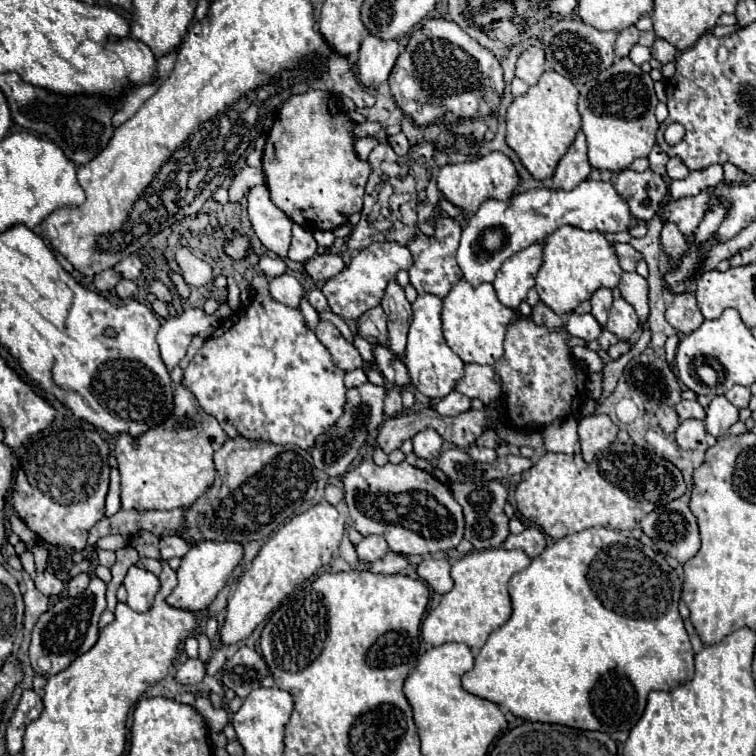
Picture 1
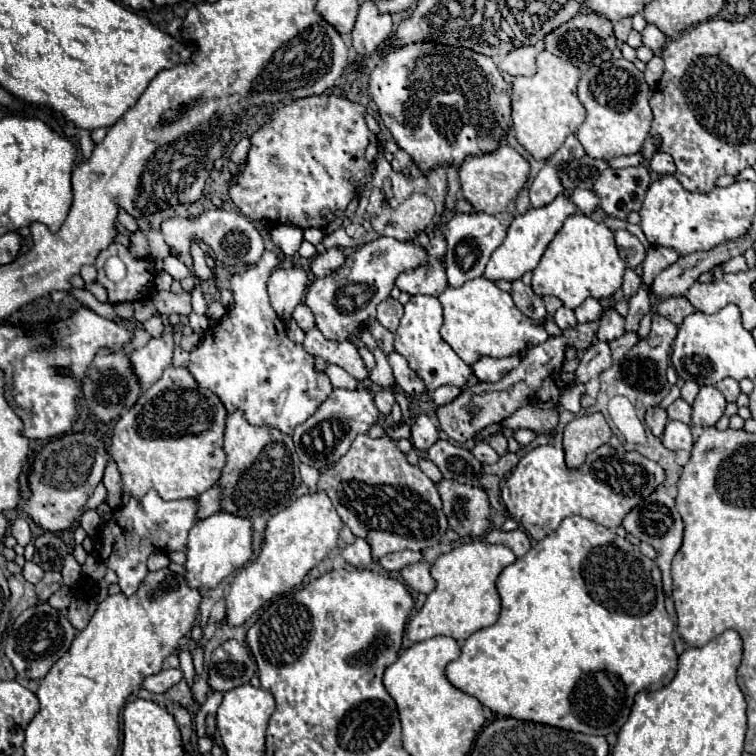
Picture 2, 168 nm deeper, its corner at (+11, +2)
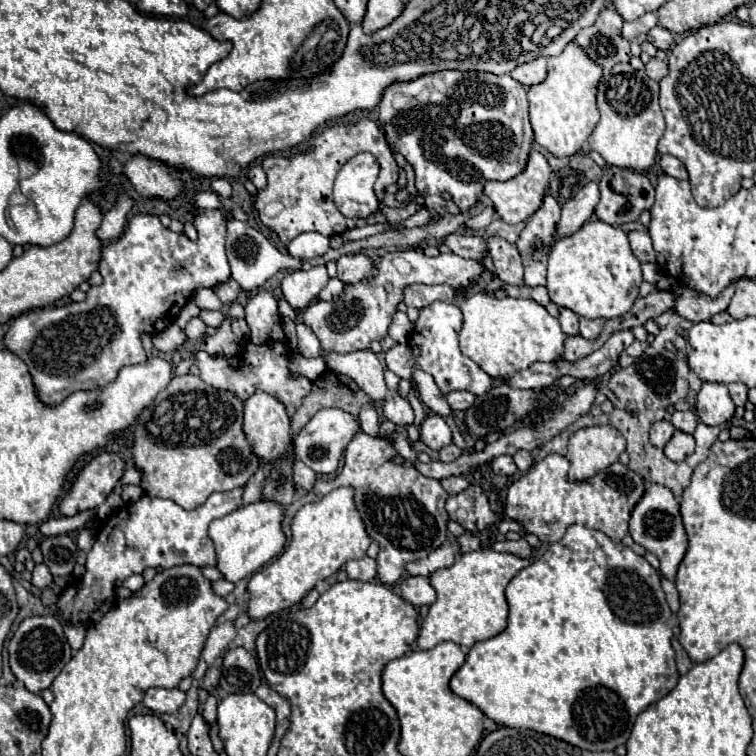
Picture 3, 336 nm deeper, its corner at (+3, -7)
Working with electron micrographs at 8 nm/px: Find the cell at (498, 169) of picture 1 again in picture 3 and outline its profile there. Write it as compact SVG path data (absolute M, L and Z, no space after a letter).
M532 152L530 158L528 158L528 166L526 166L524 174L518 174L516 178L512 178L508 182L488 182L486 196L494 202L496 214L502 220L506 220L510 224L524 222L524 220L528 220L542 206L542 200L544 200L546 190L548 190L550 174L552 174L552 168L550 168L548 160L540 152Z

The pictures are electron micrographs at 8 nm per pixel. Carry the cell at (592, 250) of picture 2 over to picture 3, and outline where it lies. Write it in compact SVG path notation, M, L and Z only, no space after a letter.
M600 220L586 222L572 236L556 240L548 260L548 294L558 306L570 308L584 318L616 318L626 314L642 284L642 268L632 254L628 234L620 226L610 226Z

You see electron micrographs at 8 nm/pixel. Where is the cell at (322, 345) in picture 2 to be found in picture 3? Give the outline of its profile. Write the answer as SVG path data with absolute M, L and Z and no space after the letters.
M358 350L350 354L324 354L330 370L350 376L374 402L382 402L388 394L384 382L384 366L372 350Z

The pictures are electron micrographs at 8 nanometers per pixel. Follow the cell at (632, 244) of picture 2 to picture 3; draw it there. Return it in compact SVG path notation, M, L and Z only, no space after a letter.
M630 232L630 246L632 252L640 262L656 262L656 252L652 248L652 238L648 232Z

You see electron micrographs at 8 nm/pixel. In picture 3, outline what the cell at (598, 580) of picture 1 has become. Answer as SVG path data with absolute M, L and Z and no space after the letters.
M574 524L566 530L564 538L554 542L540 560L534 560L530 566L526 566L524 570L520 570L510 584L506 586L506 600L510 606L508 612L508 626L494 638L476 642L468 656L466 662L460 666L460 670L452 676L450 680L450 690L476 704L480 708L480 712L484 716L488 716L490 720L494 720L500 726L508 726L508 728L528 728L540 734L548 734L552 738L560 738L576 748L582 750L592 750L592 752L604 752L604 750L614 750L620 744L626 744L628 734L634 726L636 716L646 710L650 704L658 702L660 698L664 698L664 694L668 694L676 682L678 682L678 670L676 670L676 662L674 662L674 650L672 650L672 628L670 628L670 608L668 602L664 598L662 586L660 586L660 574L658 570L654 570L644 556L634 554L628 546L624 544L616 544L612 542L604 532L600 530L592 530L586 528L582 524Z

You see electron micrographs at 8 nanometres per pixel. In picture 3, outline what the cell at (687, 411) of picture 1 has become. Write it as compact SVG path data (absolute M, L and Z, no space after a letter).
M686 410L686 412L674 412L670 422L674 424L676 430L688 432L688 434L692 434L692 432L696 430L696 426L698 426L698 418L696 418L696 414L690 412L690 410Z

